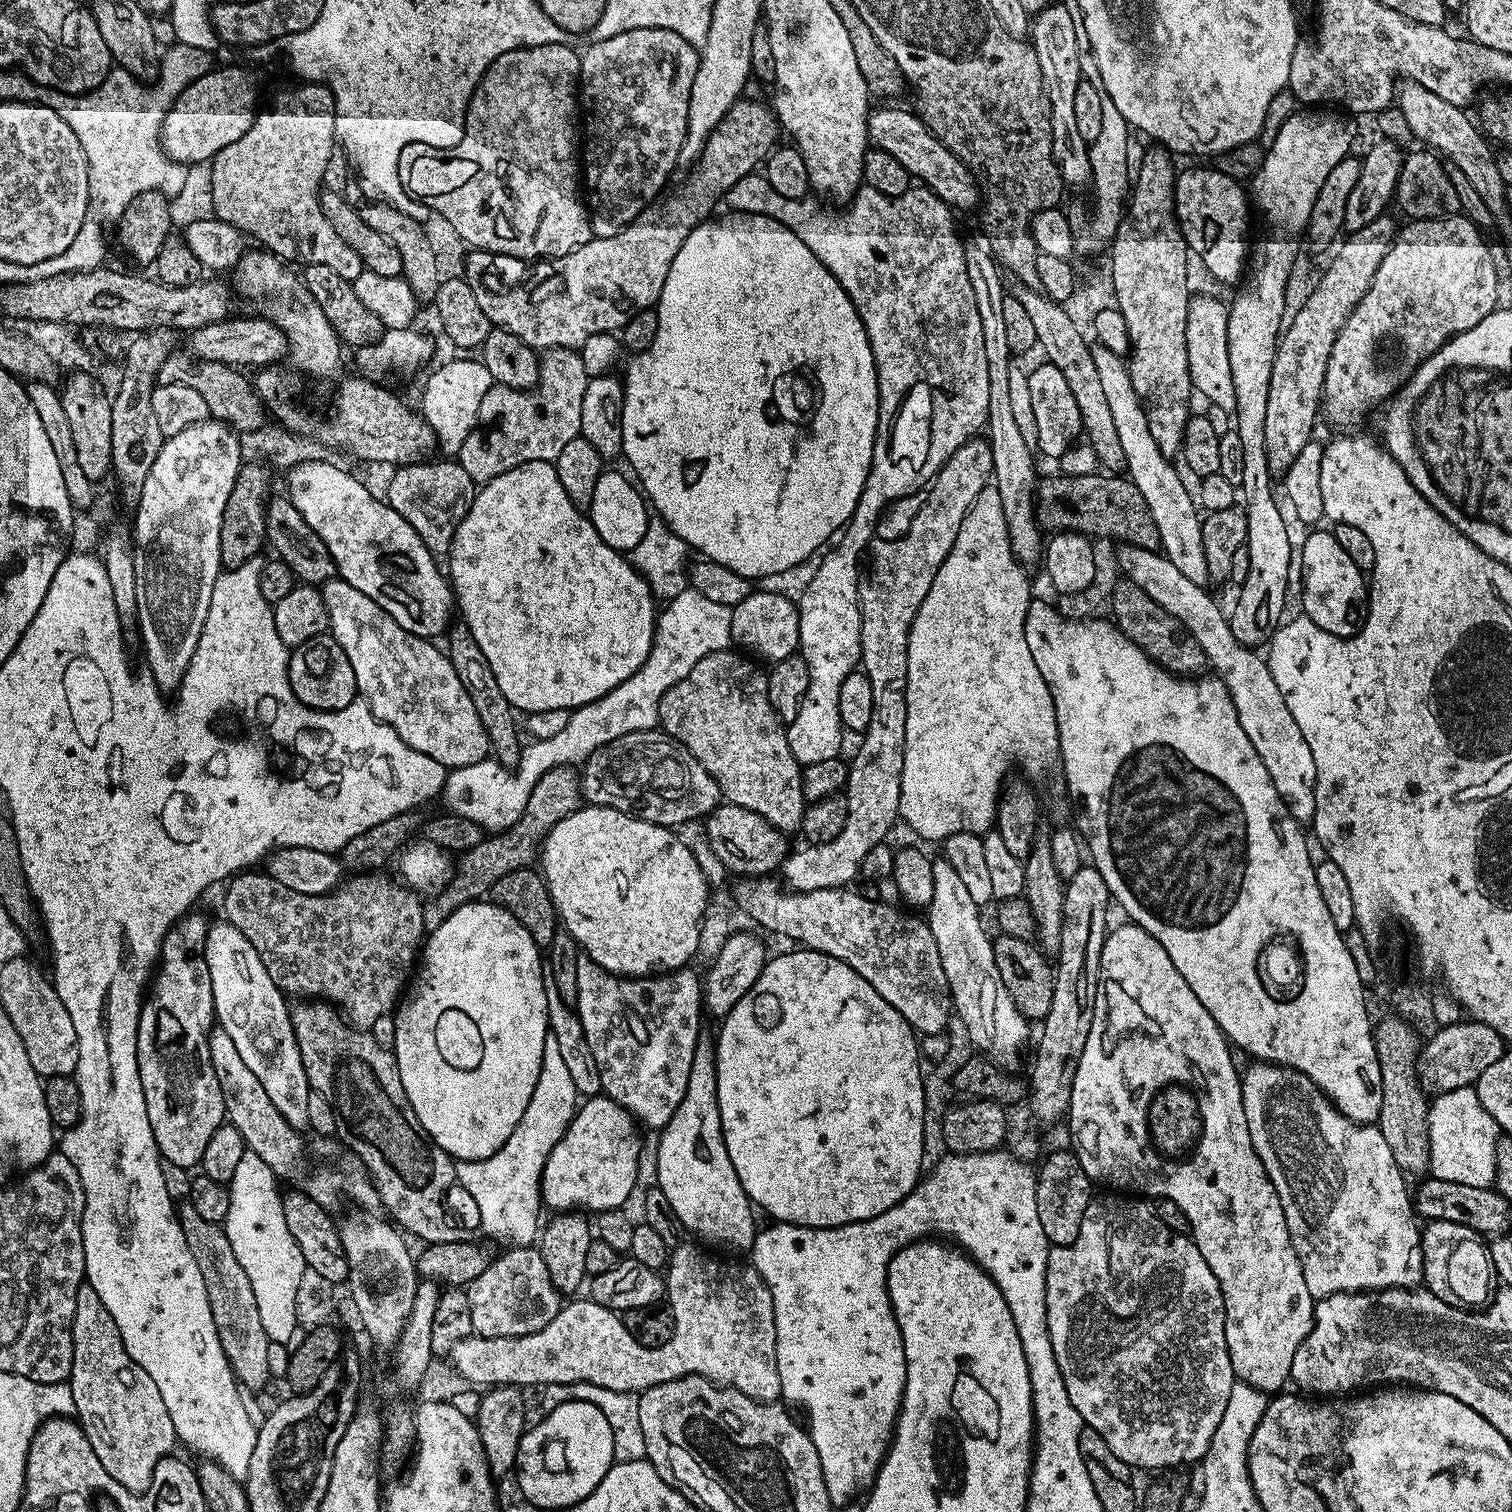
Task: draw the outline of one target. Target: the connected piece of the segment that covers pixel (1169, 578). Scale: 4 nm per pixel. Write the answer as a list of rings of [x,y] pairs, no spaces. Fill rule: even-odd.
[[[1121,543],[1116,552],[1116,560],[1120,563],[1123,575],[1136,583],[1139,588],[1146,590],[1162,610],[1174,614],[1190,634],[1202,646],[1204,659],[1213,668],[1215,675],[1224,681],[1228,687],[1230,698],[1234,702],[1234,710],[1238,710],[1238,722],[1242,722],[1242,730],[1246,730],[1246,738],[1258,750],[1258,758],[1262,758],[1262,766],[1266,766],[1266,774],[1270,774],[1270,782],[1274,782],[1274,790],[1282,798],[1286,810],[1298,821],[1301,826],[1311,825],[1314,818],[1314,806],[1316,805],[1316,767],[1314,766],[1314,754],[1310,754],[1310,746],[1306,746],[1306,738],[1302,738],[1302,730],[1298,730],[1298,722],[1294,722],[1294,714],[1290,714],[1290,706],[1286,706],[1286,698],[1282,690],[1278,690],[1278,682],[1274,682],[1274,674],[1270,674],[1270,666],[1259,651],[1253,650],[1247,644],[1240,644],[1232,633],[1229,617],[1216,605],[1216,600],[1207,591],[1205,585],[1190,582],[1186,574],[1178,571],[1178,566],[1170,562],[1159,551],[1151,548],[1136,548],[1132,544]]]

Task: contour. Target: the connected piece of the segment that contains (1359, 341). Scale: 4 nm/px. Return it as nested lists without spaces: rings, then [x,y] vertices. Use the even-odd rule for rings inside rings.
[[[1466,215],[1445,216],[1443,220],[1412,220],[1408,225],[1399,229],[1398,235],[1392,241],[1392,248],[1382,258],[1382,266],[1378,266],[1378,274],[1374,274],[1374,282],[1370,282],[1370,290],[1354,306],[1352,312],[1346,318],[1346,322],[1340,327],[1334,338],[1334,346],[1330,350],[1330,358],[1326,366],[1326,378],[1324,379],[1324,395],[1322,397],[1322,416],[1328,419],[1336,430],[1356,430],[1364,420],[1364,415],[1371,410],[1372,404],[1383,405],[1392,399],[1411,378],[1413,372],[1419,368],[1422,360],[1428,356],[1435,355],[1437,350],[1448,340],[1454,339],[1458,334],[1478,326],[1482,318],[1486,318],[1492,312],[1497,311],[1496,295],[1500,292],[1500,276],[1496,273],[1496,260],[1488,249],[1488,244],[1483,240],[1481,229],[1476,227]]]

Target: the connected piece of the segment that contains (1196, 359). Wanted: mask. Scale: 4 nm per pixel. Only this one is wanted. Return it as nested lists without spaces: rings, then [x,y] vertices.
[[[1193,295],[1188,301],[1186,318],[1186,346],[1193,389],[1205,396],[1208,404],[1232,410],[1236,407],[1234,378],[1230,374],[1228,353],[1228,304],[1216,296]]]

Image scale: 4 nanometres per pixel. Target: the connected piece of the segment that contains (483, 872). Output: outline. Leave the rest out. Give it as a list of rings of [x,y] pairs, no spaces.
[[[572,766],[552,768],[542,778],[538,778],[538,786],[530,794],[530,802],[520,821],[513,828],[489,835],[478,846],[468,849],[455,861],[454,875],[441,892],[435,893],[432,900],[424,904],[424,927],[431,930],[442,926],[450,914],[458,906],[468,903],[469,900],[479,900],[487,897],[498,878],[506,878],[519,868],[529,867],[537,859],[538,849],[544,835],[554,827],[562,818],[566,818],[581,807],[582,793],[580,790],[580,777],[577,769]]]

